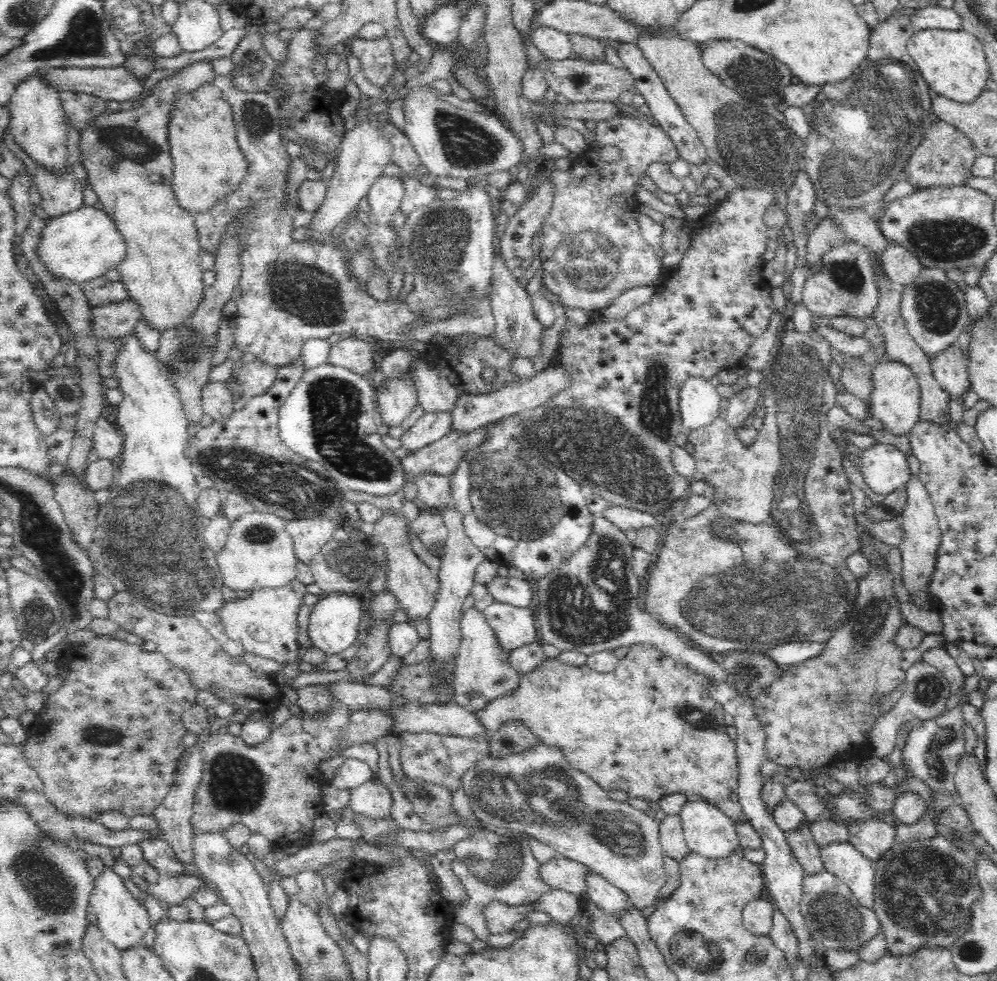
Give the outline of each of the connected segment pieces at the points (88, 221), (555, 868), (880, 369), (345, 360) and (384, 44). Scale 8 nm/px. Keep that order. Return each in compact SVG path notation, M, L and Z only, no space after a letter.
M85 205L48 219L35 246L36 260L54 280L69 280L78 285L117 269L125 252L126 245L114 221L104 211Z
M558 856L542 864L542 879L554 890L562 890L583 896L587 888L587 879L591 874L590 867L585 864Z
M889 360L873 367L872 382L872 394L866 403L870 417L877 420L887 433L908 435L921 418L921 393L914 373L907 366Z
M351 336L332 343L327 363L332 366L343 366L356 374L368 376L376 364L372 359L370 339Z
M356 36L347 43L348 54L360 59L366 80L383 89L395 74L392 43L387 38L366 40Z

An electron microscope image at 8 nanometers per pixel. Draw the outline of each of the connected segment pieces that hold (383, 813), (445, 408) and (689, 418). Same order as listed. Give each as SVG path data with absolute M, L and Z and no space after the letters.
M368 781L350 791L348 813L376 820L390 820L394 801L383 783Z
M423 358L414 360L409 369L414 369L414 383L417 388L417 400L425 414L452 413L460 395L437 372L431 370Z
M704 377L687 378L679 390L679 406L686 431L698 430L715 422L720 416L722 397L717 388Z

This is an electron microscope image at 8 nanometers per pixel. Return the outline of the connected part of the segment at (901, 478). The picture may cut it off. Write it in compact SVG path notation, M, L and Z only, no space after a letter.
M874 444L856 455L856 465L868 488L876 494L888 494L905 486L911 476L906 455L890 444Z

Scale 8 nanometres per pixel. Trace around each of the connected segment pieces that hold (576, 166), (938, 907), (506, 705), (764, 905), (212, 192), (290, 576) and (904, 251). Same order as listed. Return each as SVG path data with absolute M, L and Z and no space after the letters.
M610 117L605 121L598 121L597 127L595 128L596 137L598 141L604 144L614 145L622 149L622 160L620 162L614 162L614 164L608 164L604 162L597 152L592 152L587 150L586 153L577 156L576 160L573 161L572 168L568 172L562 172L557 168L553 168L549 164L545 165L539 176L539 179L531 179L527 184L529 193L533 193L533 190L537 188L541 177L544 175L550 175L552 181L554 181L554 201L550 214L546 218L543 227L543 249L541 252L541 268L543 269L543 286L550 294L555 296L555 302L563 308L581 308L590 313L595 313L603 308L610 306L614 299L618 298L621 294L628 292L632 288L638 288L642 286L653 286L654 282L663 275L668 274L668 270L664 267L662 263L662 258L658 256L658 250L654 249L650 244L646 243L646 240L642 237L640 233L640 227L638 227L638 221L636 217L640 214L639 206L640 202L637 199L636 193L634 191L634 182L639 184L638 177L647 172L647 166L650 166L654 161L677 161L679 159L679 152L673 143L673 140L667 135L666 131L662 132L657 129L646 119L640 117Z
M935 836L926 841L919 839L904 843L895 843L880 860L876 868L875 906L873 911L881 923L881 931L887 941L890 954L901 957L918 950L918 946L946 946L960 939L970 930L972 905L980 898L978 880L974 879L974 865L966 853L953 847L943 836Z
M633 644L629 646L627 654L618 661L616 668L607 673L592 670L587 664L584 666L572 666L560 661L558 658L551 659L546 656L530 672L521 673L518 688L493 698L479 709L470 711L490 734L496 732L508 719L520 719L544 743L562 748L562 753L568 757L568 761L572 763L572 766L590 775L606 791L623 790L628 797L643 798L648 802L656 803L667 794L678 794L679 792L680 794L685 794L686 797L690 796L690 794L696 794L696 796L701 796L700 800L715 804L720 810L728 814L736 824L746 824L746 822L749 822L749 818L744 812L738 796L740 769L738 769L738 757L736 756L737 746L735 741L728 737L726 726L722 723L725 714L723 708L707 695L703 689L704 683L705 680L702 674L678 664L672 657L666 656L653 646Z
M764 895L750 900L742 910L742 921L755 935L768 937L773 928L775 905Z
M204 84L192 94L184 94L176 100L168 126L170 154L174 163L172 186L178 203L190 214L208 214L210 210L224 203L238 190L248 174L248 159L237 141L237 128L233 121L231 106L223 98L222 91L213 84Z
M256 510L232 523L224 548L216 554L223 586L236 593L252 593L262 588L282 588L297 578L299 560L294 553L292 539L284 531L284 523L284 519L271 512Z
M892 241L881 254L881 266L885 276L898 287L914 280L923 264L914 252Z

